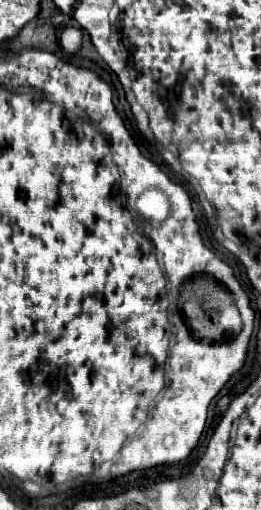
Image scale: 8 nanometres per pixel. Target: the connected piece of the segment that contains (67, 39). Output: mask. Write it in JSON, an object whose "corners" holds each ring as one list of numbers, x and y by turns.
{"corners":[[65,28,59,38,60,45,63,51,69,55,74,56,78,53,81,47,82,35,77,28]]}

